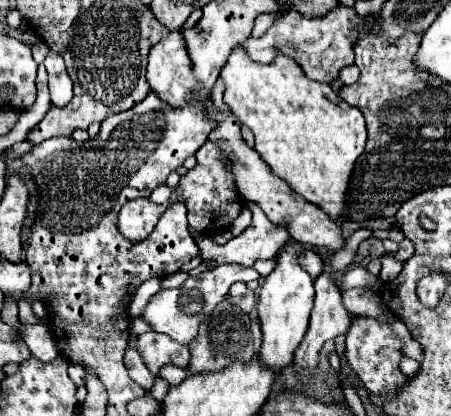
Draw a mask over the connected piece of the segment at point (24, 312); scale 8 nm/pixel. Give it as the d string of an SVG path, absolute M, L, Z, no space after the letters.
M21 299L18 302L18 316L23 323L43 323L44 320L38 318L33 310L31 303L26 299Z

